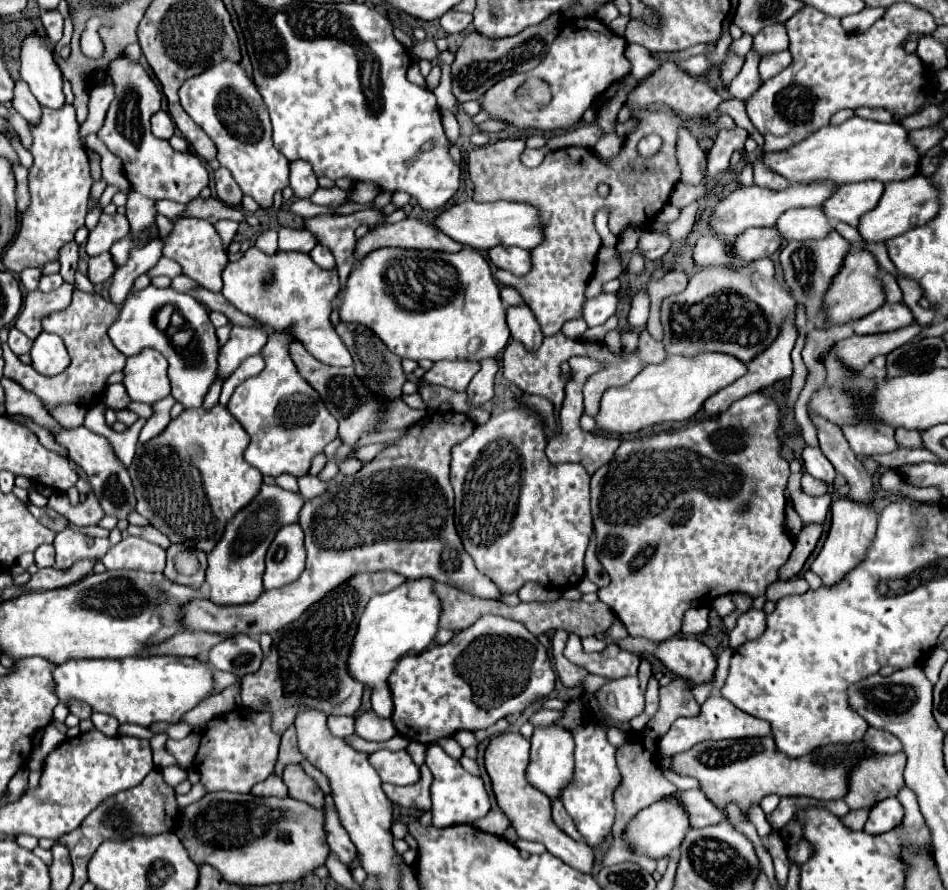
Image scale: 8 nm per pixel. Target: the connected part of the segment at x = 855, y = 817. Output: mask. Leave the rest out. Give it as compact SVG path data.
M851 810L845 818L843 818L843 822L849 826L849 828L863 828L863 824L867 822L867 810L863 812L863 810Z

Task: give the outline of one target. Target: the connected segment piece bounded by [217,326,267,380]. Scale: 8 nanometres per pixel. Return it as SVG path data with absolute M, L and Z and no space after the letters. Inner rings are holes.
M233 326L227 344L223 344L219 350L217 378L227 380L245 358L259 354L265 342L267 342L267 332L263 332L263 328Z

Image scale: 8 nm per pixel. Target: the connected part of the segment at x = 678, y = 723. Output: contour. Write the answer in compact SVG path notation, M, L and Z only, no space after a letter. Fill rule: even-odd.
M709 696L699 716L693 718L679 718L673 722L671 730L665 734L665 738L659 742L659 756L675 756L679 752L685 752L687 748L703 742L703 740L725 740L725 738L749 738L749 736L771 736L771 728L765 720L759 720L755 716L747 716L743 710L735 708L729 700L723 700L723 696Z

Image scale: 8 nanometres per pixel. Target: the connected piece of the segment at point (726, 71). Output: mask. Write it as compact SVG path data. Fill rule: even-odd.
M727 54L727 60L725 60L723 66L721 66L721 80L723 80L723 86L729 86L729 82L737 76L737 72L739 72L741 66L743 66L743 60L745 60L745 58Z

